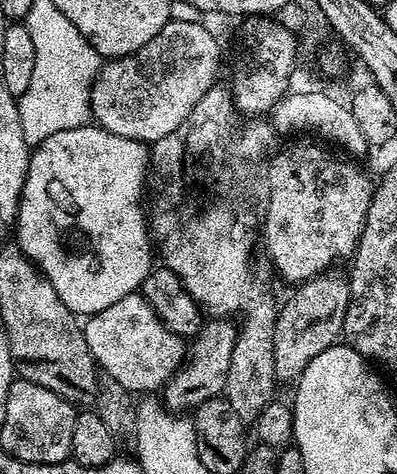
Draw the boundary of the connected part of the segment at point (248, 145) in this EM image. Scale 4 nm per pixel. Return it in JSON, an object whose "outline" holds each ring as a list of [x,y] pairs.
{"outline":[[[217,85],[210,88],[198,105],[194,105],[190,117],[186,117],[186,121],[182,121],[174,133],[151,144],[150,235],[155,250],[157,247],[164,258],[161,259],[163,266],[170,268],[183,281],[184,288],[201,308],[208,310],[209,307],[211,314],[216,317],[236,317],[232,315],[239,311],[244,314],[244,324],[241,322],[238,327],[224,395],[230,409],[234,409],[240,419],[255,421],[260,411],[266,409],[274,399],[278,386],[274,369],[274,325],[278,307],[277,304],[268,303],[267,297],[258,288],[252,287],[252,254],[256,251],[256,243],[258,247],[264,214],[268,208],[268,176],[265,164],[260,164],[259,159],[273,150],[273,128],[236,127],[236,118],[238,112],[231,90],[227,86]]]}

